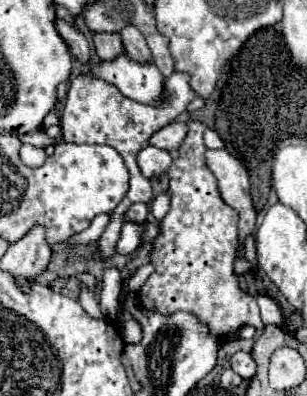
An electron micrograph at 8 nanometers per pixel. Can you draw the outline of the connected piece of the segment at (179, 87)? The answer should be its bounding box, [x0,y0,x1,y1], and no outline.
[62,73,198,257]

